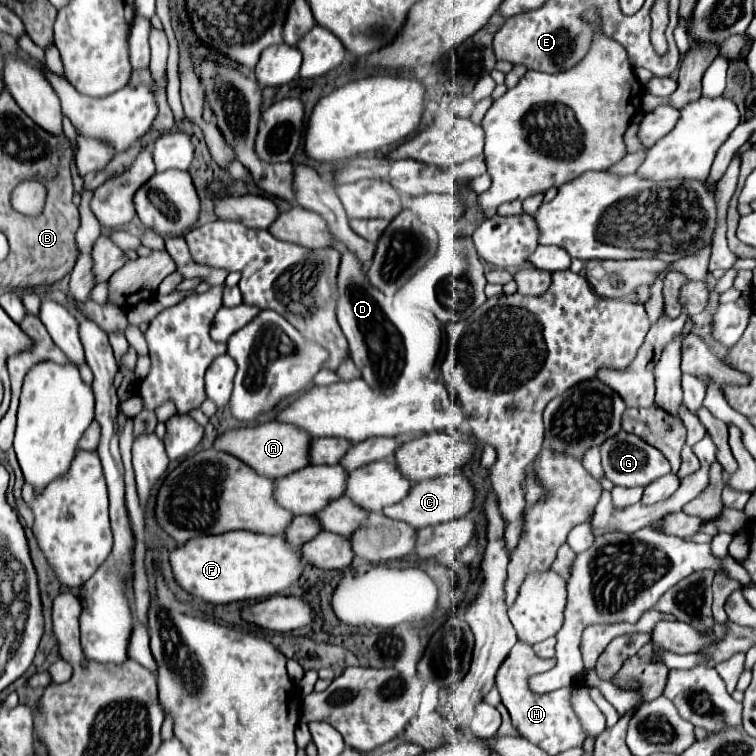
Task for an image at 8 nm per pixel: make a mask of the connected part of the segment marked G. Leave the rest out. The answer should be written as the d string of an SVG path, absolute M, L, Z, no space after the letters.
M617 432L613 438L607 438L601 444L601 466L605 472L605 478L609 478L615 486L647 486L649 482L665 476L671 472L669 462L665 456L659 454L657 448L649 446L645 440L641 440L635 434L629 432Z

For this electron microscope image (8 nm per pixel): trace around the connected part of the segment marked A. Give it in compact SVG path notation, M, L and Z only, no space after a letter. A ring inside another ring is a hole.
M267 422L267 424L257 424L257 426L247 426L247 428L233 428L223 434L219 434L213 442L213 450L225 452L225 454L235 454L241 462L249 464L257 474L265 478L279 478L289 472L301 470L309 464L307 460L307 448L309 448L309 434L299 432L295 426L283 424L283 422Z

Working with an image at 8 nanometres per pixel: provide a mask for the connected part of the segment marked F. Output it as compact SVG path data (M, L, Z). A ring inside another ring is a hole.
M243 530L191 538L169 554L169 564L175 582L185 592L211 604L269 598L289 588L301 576L301 558L285 546L285 538Z

